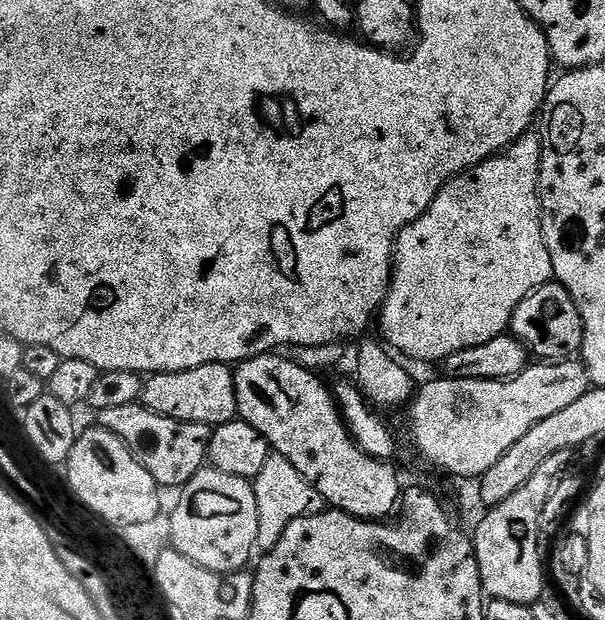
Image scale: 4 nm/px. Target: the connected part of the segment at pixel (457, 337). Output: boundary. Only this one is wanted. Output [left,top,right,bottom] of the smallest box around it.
[379,132,554,362]

